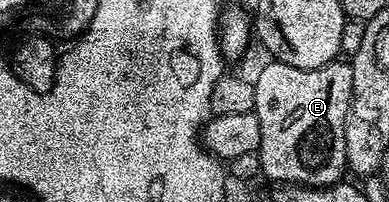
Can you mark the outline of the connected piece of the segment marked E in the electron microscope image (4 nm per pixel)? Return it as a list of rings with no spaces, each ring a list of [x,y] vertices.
[[[268,60],[268,63],[260,70],[260,75],[254,78],[256,89],[256,106],[254,113],[258,116],[258,124],[262,128],[262,140],[260,141],[260,174],[268,177],[272,184],[287,184],[290,186],[335,186],[337,182],[345,177],[348,170],[348,157],[346,156],[346,136],[344,125],[348,119],[348,108],[352,104],[352,72],[353,67],[347,66],[343,60],[328,63],[322,68],[307,70],[306,68],[294,68],[285,62]]]

